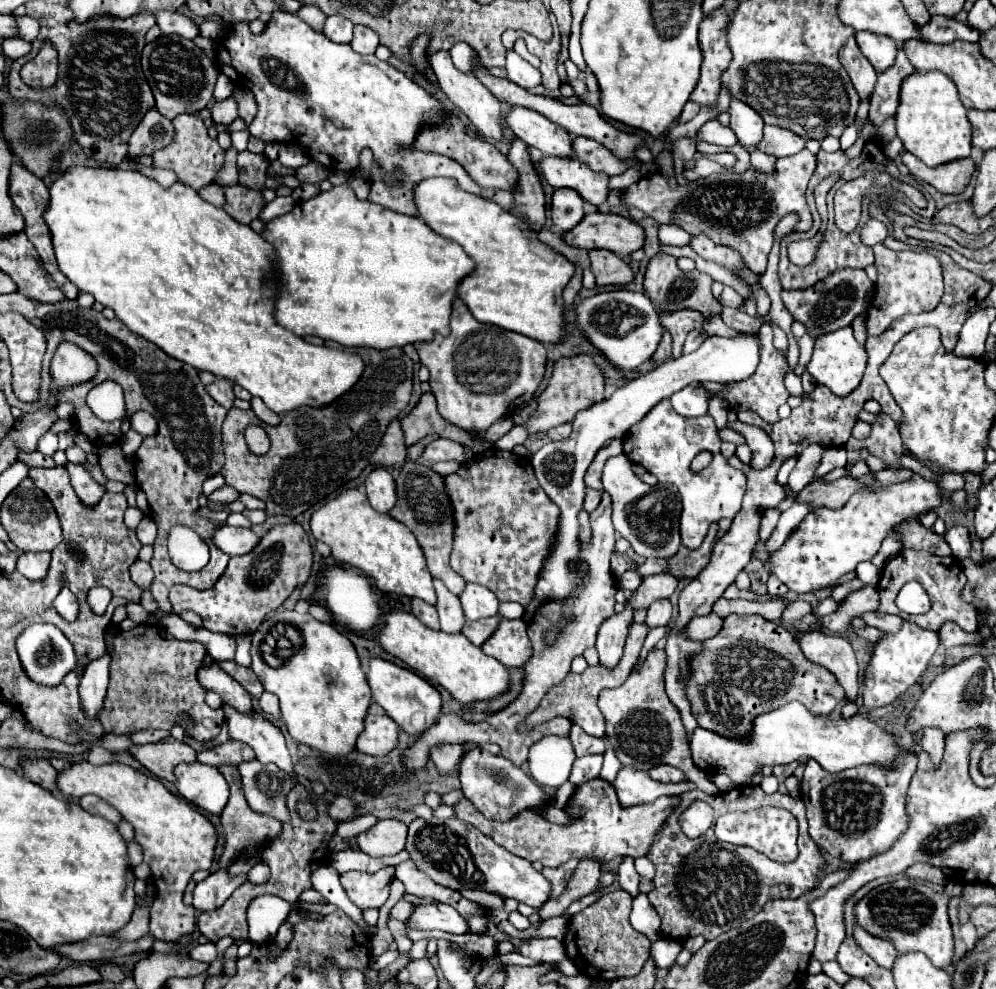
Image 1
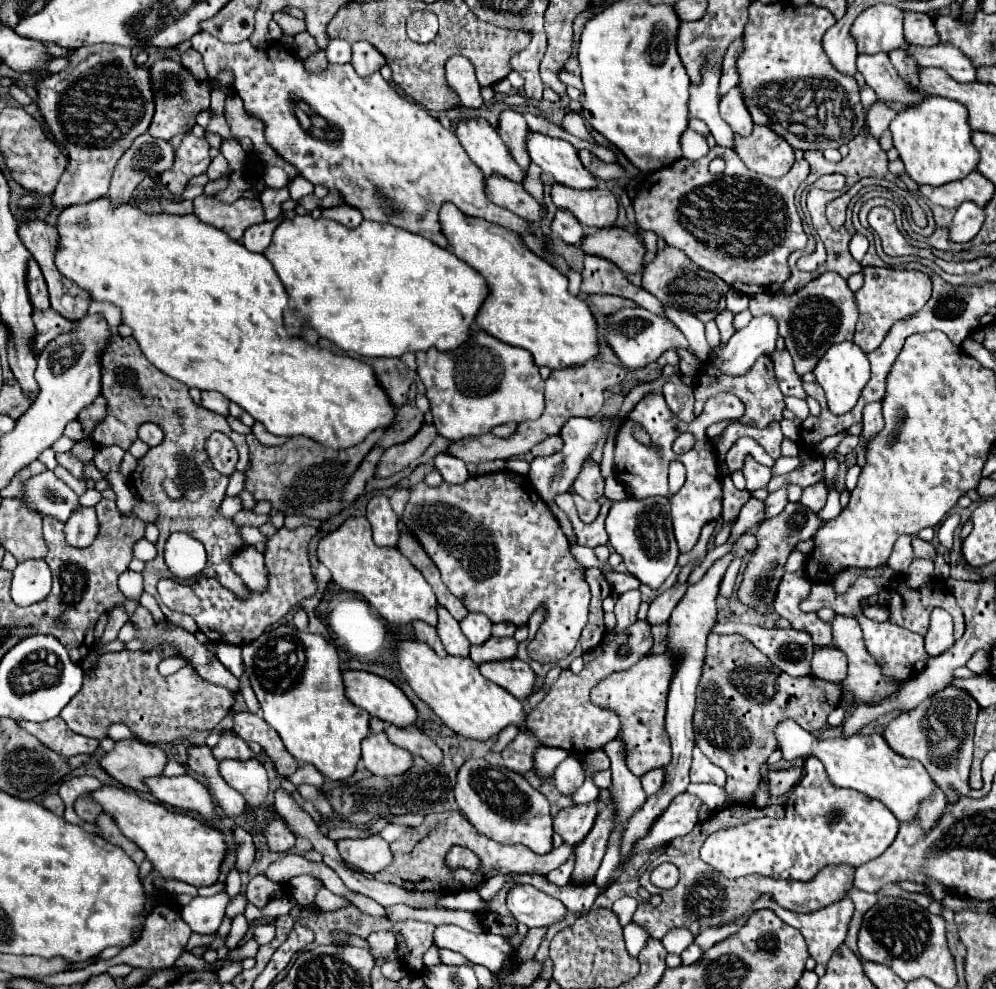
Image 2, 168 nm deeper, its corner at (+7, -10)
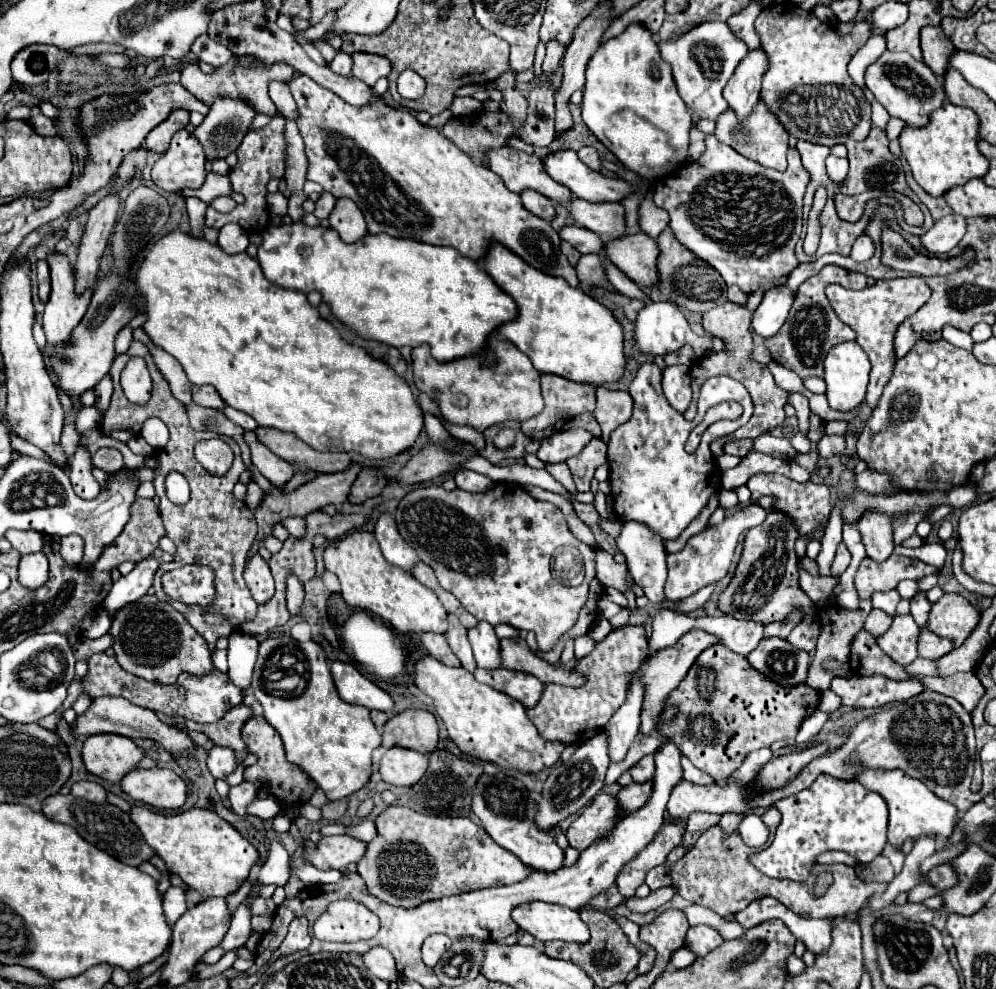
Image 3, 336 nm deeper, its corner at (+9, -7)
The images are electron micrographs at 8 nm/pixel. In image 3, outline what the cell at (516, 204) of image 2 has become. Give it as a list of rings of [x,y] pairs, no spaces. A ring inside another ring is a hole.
[[[524,191],[522,195],[522,203],[524,203],[524,207],[530,211],[530,213],[534,213],[534,215],[538,215],[540,219],[546,219],[546,221],[552,221],[554,219],[554,201],[552,199],[548,199],[548,197],[542,197],[540,193],[536,193],[536,191]]]

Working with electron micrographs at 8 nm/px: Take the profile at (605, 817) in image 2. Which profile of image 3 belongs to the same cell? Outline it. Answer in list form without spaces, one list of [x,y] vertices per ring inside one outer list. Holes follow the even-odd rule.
[[[630,783],[620,789],[618,801],[626,813],[632,813],[648,803],[650,791],[652,791],[652,783]]]

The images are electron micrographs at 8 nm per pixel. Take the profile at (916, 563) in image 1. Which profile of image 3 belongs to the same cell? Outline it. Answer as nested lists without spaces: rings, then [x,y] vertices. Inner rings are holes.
[[[952,593],[944,595],[938,603],[932,605],[928,629],[940,637],[946,637],[960,647],[970,633],[980,623],[980,611],[976,611],[964,597]]]

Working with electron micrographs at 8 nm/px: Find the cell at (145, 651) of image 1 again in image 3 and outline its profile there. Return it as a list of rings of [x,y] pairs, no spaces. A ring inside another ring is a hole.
[[[96,653],[90,657],[90,669],[88,675],[78,681],[74,679],[68,687],[68,697],[64,699],[62,709],[72,707],[72,703],[78,699],[78,695],[82,691],[88,691],[88,695],[92,699],[102,697],[102,695],[114,695],[114,697],[124,697],[130,703],[138,705],[138,707],[146,707],[158,713],[164,713],[168,717],[184,717],[184,719],[192,719],[196,723],[214,723],[218,719],[222,719],[226,715],[226,711],[230,711],[232,707],[236,707],[238,703],[242,703],[244,699],[244,691],[240,687],[236,687],[226,673],[214,669],[206,675],[190,675],[190,673],[182,673],[178,677],[176,685],[162,685],[162,683],[148,683],[142,677],[136,677],[132,673],[126,673],[118,661],[114,657],[108,657],[106,653]]]

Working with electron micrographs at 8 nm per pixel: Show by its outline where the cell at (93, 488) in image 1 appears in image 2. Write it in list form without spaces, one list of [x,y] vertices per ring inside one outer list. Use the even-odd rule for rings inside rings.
[[[80,504],[80,510],[76,510],[76,514],[72,514],[72,518],[68,518],[68,522],[64,526],[64,534],[66,534],[68,544],[72,544],[76,548],[90,546],[98,534],[96,510]]]

